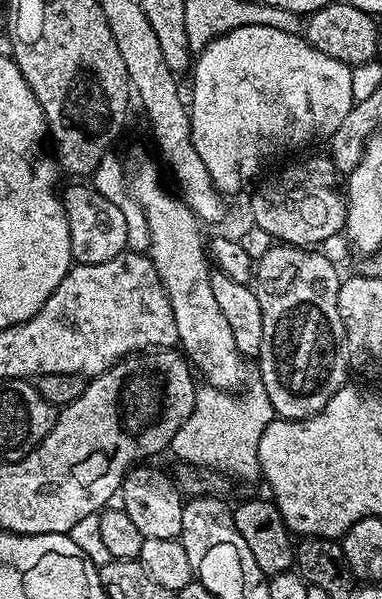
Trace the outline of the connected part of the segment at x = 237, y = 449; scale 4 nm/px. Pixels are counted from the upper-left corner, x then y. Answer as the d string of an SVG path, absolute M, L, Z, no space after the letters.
M255 381L243 396L235 394L239 393L222 391L221 388L210 385L200 386L195 393L193 413L189 413L185 425L177 429L169 451L177 458L184 459L187 462L184 464L218 471L232 480L233 478L258 480L261 475L259 470L261 433L265 433L271 420L276 418L276 413L271 408L262 382Z

